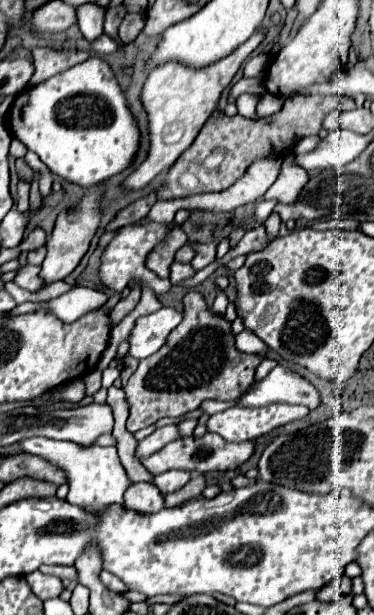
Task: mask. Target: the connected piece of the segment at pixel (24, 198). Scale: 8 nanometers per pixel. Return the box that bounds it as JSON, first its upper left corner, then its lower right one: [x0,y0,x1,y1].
[16,182,30,212]

